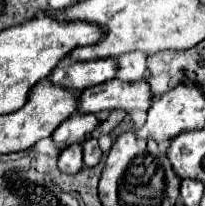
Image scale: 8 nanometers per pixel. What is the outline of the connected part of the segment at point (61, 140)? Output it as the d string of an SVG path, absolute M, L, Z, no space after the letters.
M73 113L69 119L65 119L51 135L57 149L63 151L65 147L79 143L91 135L91 131L97 127L99 117L97 115L85 115L85 113Z

